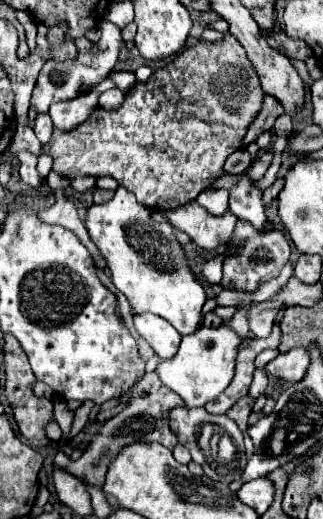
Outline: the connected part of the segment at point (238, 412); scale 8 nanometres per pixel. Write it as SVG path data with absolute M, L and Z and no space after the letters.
M246 395L246 397L242 397L242 399L226 413L232 421L236 421L236 425L240 427L240 431L246 431L246 429L248 429L248 415L250 415L250 411L252 411L252 407L254 407L254 401L256 401L256 399L252 399L250 395Z

